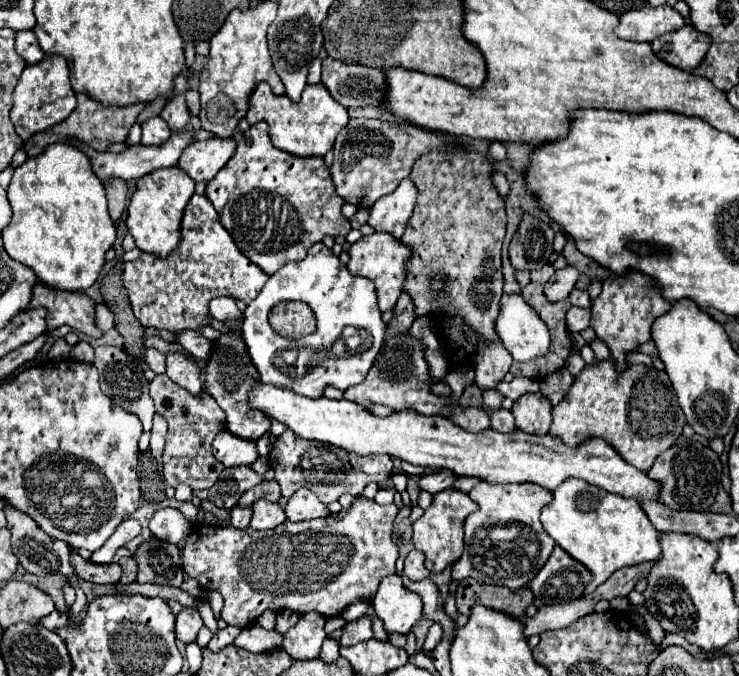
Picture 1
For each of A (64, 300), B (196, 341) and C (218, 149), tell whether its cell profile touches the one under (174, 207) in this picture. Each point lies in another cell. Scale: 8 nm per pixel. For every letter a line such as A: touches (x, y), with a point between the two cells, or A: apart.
A: apart
B: apart
C: touches (186, 173)

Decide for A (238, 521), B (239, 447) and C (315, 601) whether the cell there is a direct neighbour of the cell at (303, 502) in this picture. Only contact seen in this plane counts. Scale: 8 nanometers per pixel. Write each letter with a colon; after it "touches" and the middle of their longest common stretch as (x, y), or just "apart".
A: apart
B: apart
C: touches (306, 519)

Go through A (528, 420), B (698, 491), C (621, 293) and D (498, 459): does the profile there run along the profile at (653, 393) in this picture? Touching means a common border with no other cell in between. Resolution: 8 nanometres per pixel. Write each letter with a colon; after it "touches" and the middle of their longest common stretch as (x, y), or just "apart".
A: touches (551, 419)
B: touches (661, 453)
C: touches (615, 365)
D: touches (603, 439)

